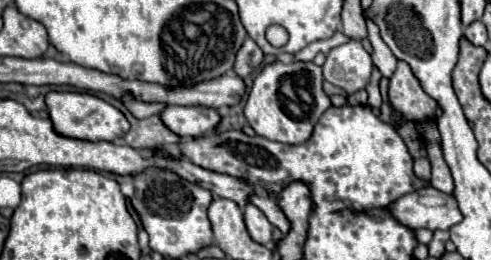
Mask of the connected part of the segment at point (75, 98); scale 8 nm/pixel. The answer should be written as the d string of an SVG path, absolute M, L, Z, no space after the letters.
M50 91L46 95L46 105L50 119L60 131L60 135L68 135L74 139L88 139L88 141L114 141L128 133L130 123L122 111L114 105L106 103L104 99L90 95L90 93L76 93L76 91Z

